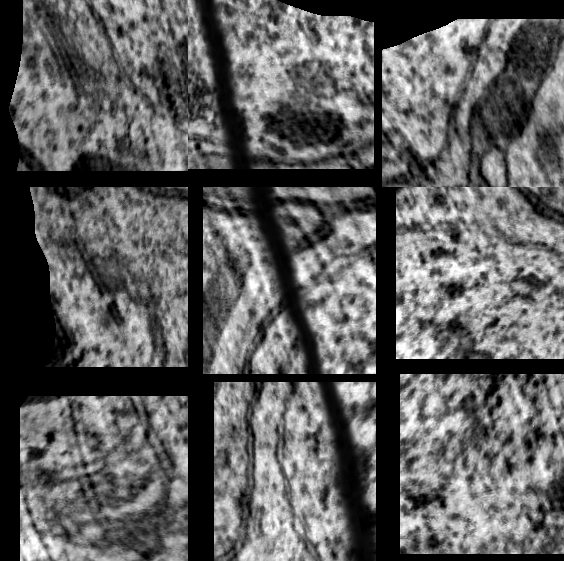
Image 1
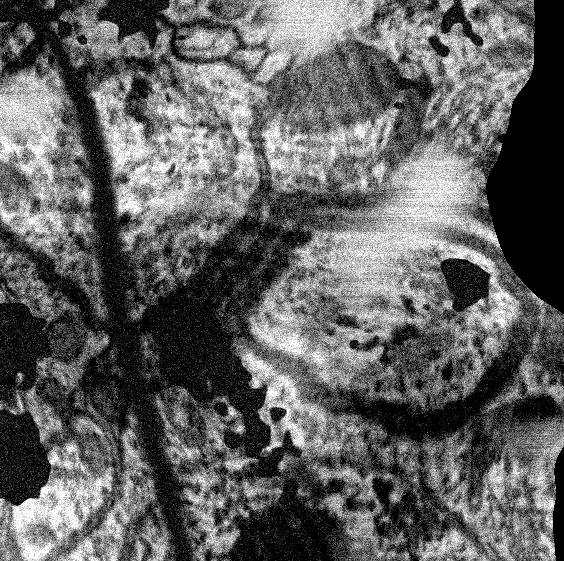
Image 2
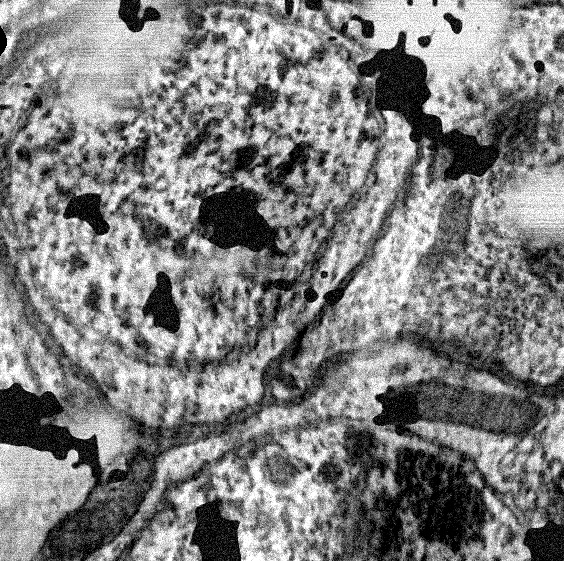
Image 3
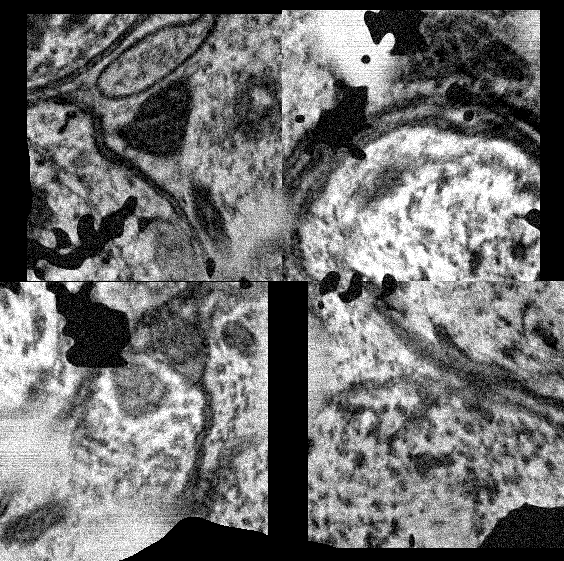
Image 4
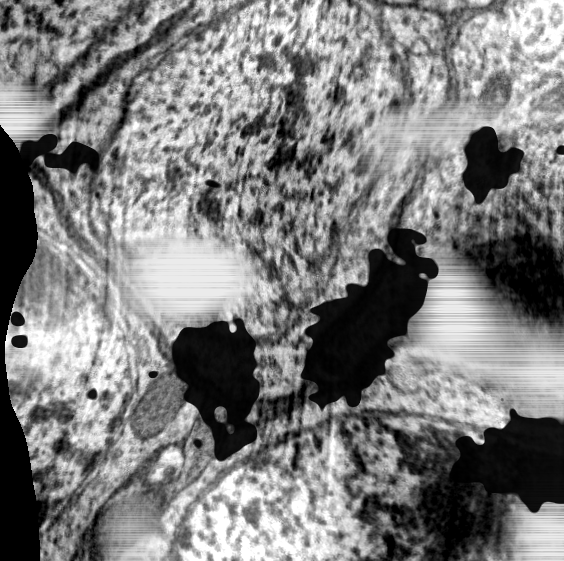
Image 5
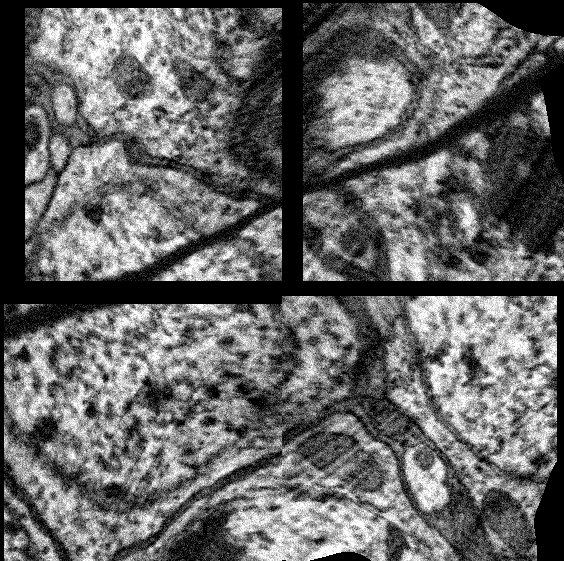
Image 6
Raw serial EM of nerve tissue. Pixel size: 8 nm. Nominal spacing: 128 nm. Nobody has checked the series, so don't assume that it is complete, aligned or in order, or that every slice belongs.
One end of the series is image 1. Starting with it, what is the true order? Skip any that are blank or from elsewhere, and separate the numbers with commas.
1, 3, 5, 6, 2, 4

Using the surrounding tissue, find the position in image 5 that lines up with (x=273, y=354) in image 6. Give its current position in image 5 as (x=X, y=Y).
(x=253, y=303)

